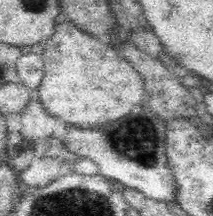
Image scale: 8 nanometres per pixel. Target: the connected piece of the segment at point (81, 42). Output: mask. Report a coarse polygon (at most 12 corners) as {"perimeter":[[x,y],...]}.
{"perimeter":[[67,19],[42,43],[33,94],[55,121],[100,131],[145,103],[111,43]]}

